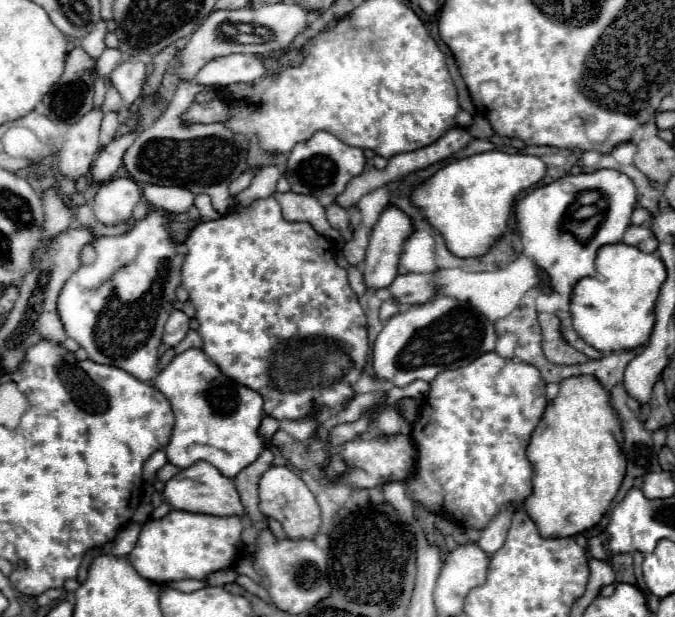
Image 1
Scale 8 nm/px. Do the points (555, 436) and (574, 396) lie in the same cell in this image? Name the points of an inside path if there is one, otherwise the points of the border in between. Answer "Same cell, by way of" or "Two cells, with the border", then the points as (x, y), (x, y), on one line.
Same cell, by way of (564, 417)

